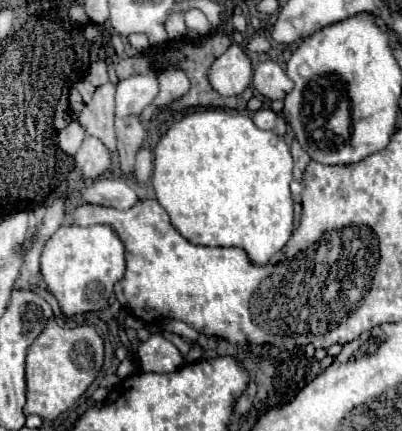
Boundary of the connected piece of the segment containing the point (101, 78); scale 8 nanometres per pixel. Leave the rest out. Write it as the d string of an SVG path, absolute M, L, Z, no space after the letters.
M99 59L99 61L91 63L87 79L89 79L95 87L99 87L99 85L103 85L103 83L107 83L107 81L109 81L109 75L107 75L107 65L105 65L105 61L103 61L103 59Z

